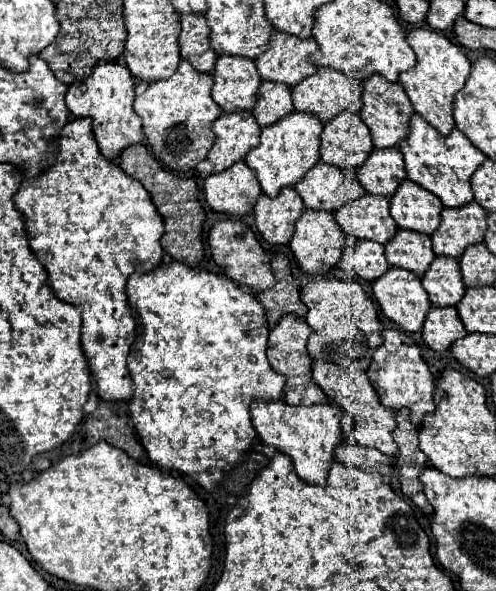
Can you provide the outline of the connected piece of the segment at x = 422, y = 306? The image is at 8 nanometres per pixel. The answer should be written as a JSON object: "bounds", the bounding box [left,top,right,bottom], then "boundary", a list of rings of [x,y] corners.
{"bounds":[373,267,431,333],"boundary":[[[391,267],[373,283],[373,293],[387,319],[399,325],[401,331],[417,333],[423,329],[431,301],[423,291],[421,279],[411,271]]]}

